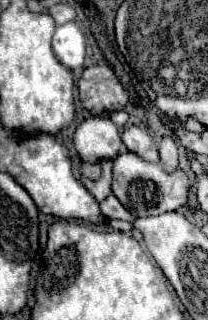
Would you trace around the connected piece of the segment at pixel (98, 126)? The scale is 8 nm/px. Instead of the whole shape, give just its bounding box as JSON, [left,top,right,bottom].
[73,114,121,160]

